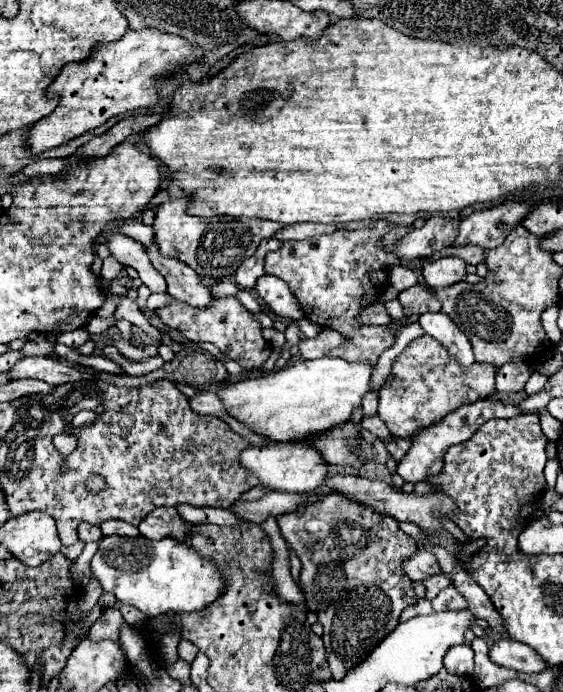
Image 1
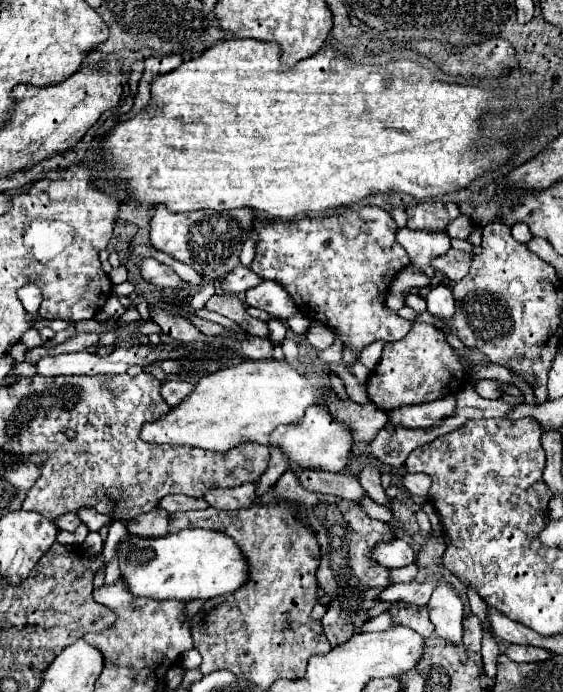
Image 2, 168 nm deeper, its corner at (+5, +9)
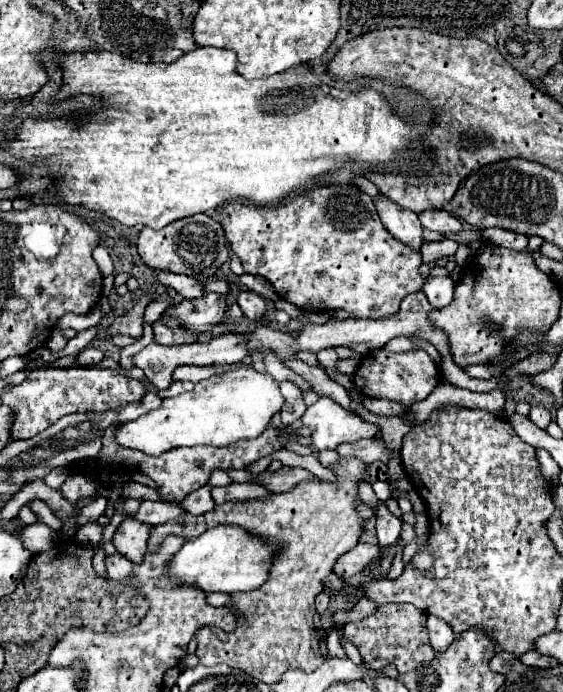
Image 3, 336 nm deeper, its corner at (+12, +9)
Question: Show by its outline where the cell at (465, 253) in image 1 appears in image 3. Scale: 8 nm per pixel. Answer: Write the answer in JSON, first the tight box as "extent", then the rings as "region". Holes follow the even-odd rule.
{"extent":[420,210,462,236],"region":[[[438,210],[438,212],[424,212],[420,214],[420,222],[424,228],[440,232],[444,236],[452,234],[452,232],[460,232],[462,230],[462,220],[446,210]]]}

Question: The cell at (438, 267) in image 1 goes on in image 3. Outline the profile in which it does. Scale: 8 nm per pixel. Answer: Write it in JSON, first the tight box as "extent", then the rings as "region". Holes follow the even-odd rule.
{"extent":[374,196,426,250],"region":[[[384,196],[376,198],[374,204],[382,224],[398,242],[412,250],[420,250],[422,244],[426,244],[426,240],[422,238],[424,228],[416,214],[412,214],[410,210],[400,210],[400,206],[392,206],[392,202],[388,202],[388,198]]]}

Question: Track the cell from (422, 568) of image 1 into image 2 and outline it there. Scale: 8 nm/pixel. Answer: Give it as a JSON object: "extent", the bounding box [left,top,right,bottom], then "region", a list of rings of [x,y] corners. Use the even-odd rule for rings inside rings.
{"extent":[371,538,415,568],"region":[[[393,538],[391,542],[381,542],[371,550],[371,558],[381,564],[391,568],[401,568],[407,566],[411,562],[415,562],[415,552],[411,550],[411,546],[401,540],[401,538]]]}

